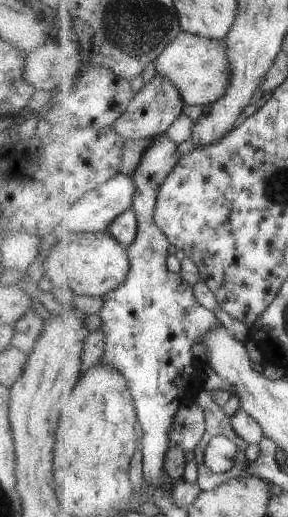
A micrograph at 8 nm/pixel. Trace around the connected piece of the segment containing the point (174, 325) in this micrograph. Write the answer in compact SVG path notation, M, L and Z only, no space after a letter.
M167 132L154 138L154 142L144 150L144 156L134 172L136 180L136 196L132 207L139 218L139 229L136 240L128 247L128 256L130 256L130 270L124 284L120 284L116 290L104 295L104 308L98 315L101 318L101 328L106 334L106 352L101 362L112 366L114 370L120 370L128 378L128 388L132 394L136 418L142 431L139 449L141 451L141 470L142 476L152 486L156 486L160 491L168 491L174 484L172 476L164 471L164 462L166 462L166 452L170 448L170 438L172 422L175 421L176 414L179 413L180 404L178 403L183 394L183 387L189 373L194 366L193 349L204 342L206 334L220 328L222 322L212 310L203 310L194 296L194 288L189 282L184 281L180 273L171 272L166 266L168 250L170 250L169 238L167 234L156 224L155 210L159 197L160 187L171 176L172 170L179 164L182 154L178 154L178 144L168 138Z

